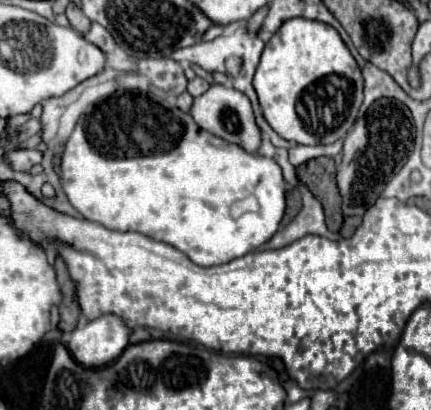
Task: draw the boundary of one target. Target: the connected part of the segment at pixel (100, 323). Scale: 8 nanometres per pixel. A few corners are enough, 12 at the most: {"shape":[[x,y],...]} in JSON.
{"shape":[[115,315],[79,325],[67,343],[85,367],[113,363],[131,331]]}

